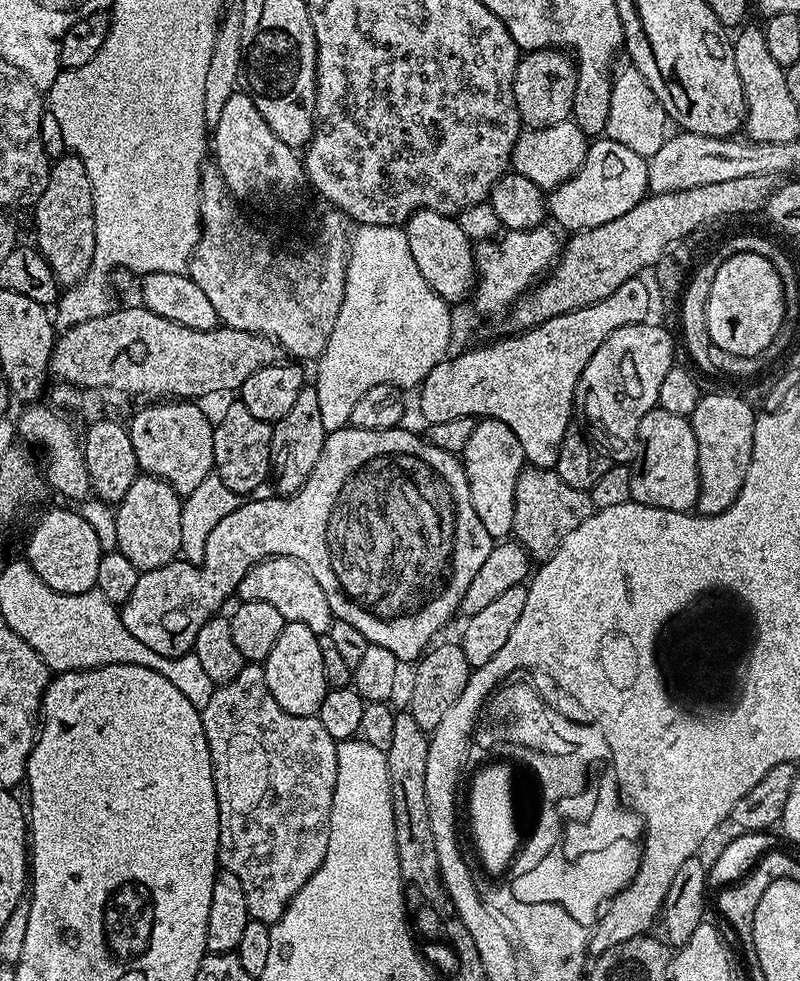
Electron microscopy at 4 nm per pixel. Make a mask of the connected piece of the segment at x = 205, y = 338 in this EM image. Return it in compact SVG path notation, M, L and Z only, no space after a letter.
M137 306L137 308L120 308L102 314L98 318L90 318L90 322L82 322L73 328L63 329L57 335L56 343L52 345L52 363L50 372L57 381L74 384L77 388L85 390L97 390L96 388L113 388L116 392L133 392L136 396L148 396L144 398L200 398L196 396L212 396L215 392L232 392L235 393L242 386L242 382L246 382L246 378L250 378L250 374L254 374L254 370L265 368L271 364L277 363L281 359L282 349L276 341L269 336L259 336L253 332L246 330L234 330L217 326L210 330L190 330L186 326L182 326L178 322L170 322L166 318L162 318L158 314L154 314L149 308Z

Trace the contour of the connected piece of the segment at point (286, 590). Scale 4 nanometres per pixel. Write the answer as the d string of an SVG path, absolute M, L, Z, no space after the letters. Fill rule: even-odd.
M273 556L261 564L255 564L242 578L238 596L241 601L270 602L270 606L277 608L285 622L302 622L318 634L328 633L334 619L330 602L326 602L326 594L322 594L322 586L318 586L304 565L291 560L289 556Z

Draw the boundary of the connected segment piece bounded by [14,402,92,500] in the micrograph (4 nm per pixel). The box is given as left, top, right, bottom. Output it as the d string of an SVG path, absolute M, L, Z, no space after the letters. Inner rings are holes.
M32 402L20 417L15 417L14 423L22 441L28 444L37 444L44 451L44 464L42 460L42 475L47 487L52 488L60 496L68 500L80 500L91 493L90 478L86 474L86 462L84 461L84 450L78 439L78 432L71 428L65 417L57 409L44 402Z

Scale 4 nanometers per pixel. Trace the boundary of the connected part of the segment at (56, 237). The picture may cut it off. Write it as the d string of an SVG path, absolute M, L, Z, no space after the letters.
M65 154L51 161L46 190L36 199L35 247L46 258L57 285L75 286L90 270L94 258L94 194L82 158Z

